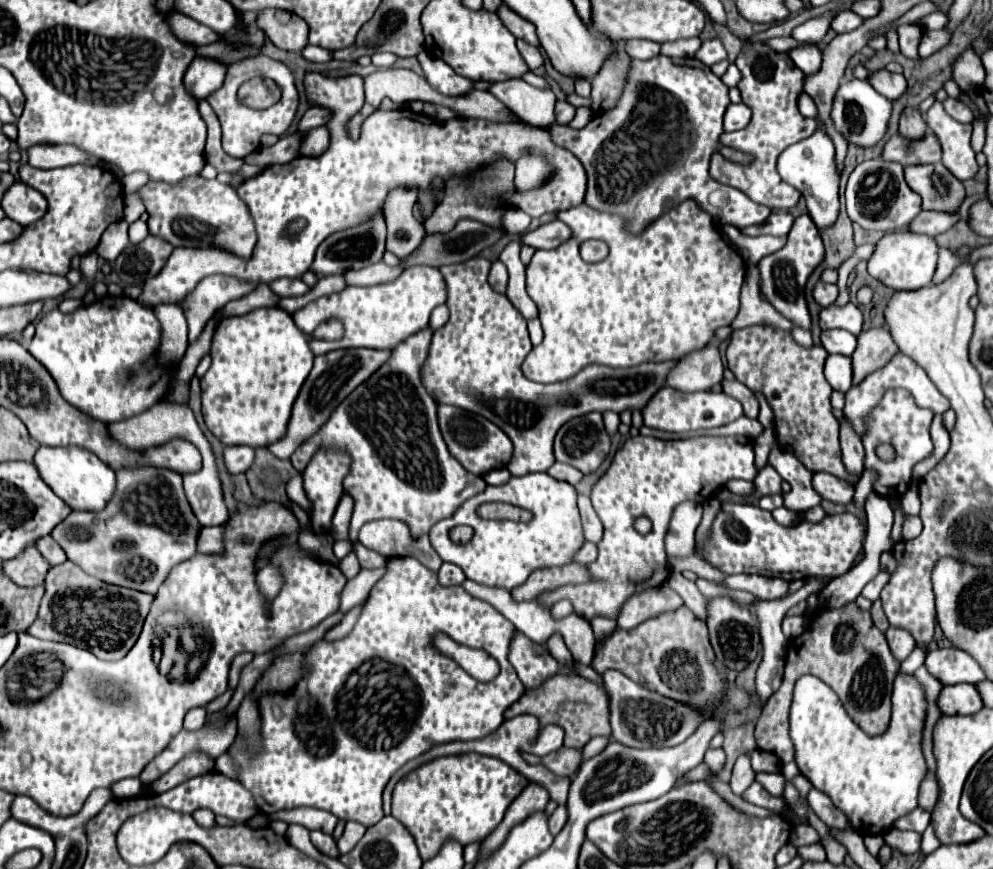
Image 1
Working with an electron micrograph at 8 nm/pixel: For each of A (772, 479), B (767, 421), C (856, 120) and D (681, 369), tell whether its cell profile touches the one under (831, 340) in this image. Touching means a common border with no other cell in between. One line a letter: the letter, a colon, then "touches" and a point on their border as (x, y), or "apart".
A: apart
B: apart
C: apart
D: apart

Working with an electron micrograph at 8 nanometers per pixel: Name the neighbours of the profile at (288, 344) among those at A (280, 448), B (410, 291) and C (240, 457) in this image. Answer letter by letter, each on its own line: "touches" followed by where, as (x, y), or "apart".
A: touches (293, 404)
B: touches (299, 327)
C: touches (241, 444)

